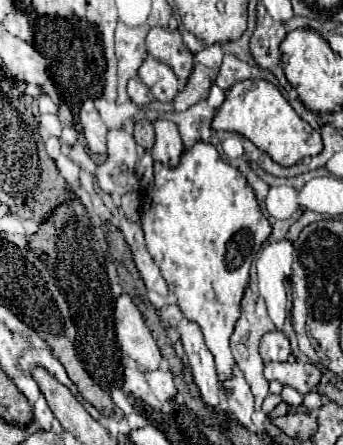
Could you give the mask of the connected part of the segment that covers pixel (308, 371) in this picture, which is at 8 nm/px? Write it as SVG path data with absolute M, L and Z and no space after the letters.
M270 361L264 365L264 377L268 381L276 379L282 385L290 385L302 395L306 395L318 385L320 369L312 363L302 363L302 361L284 361L284 363Z

